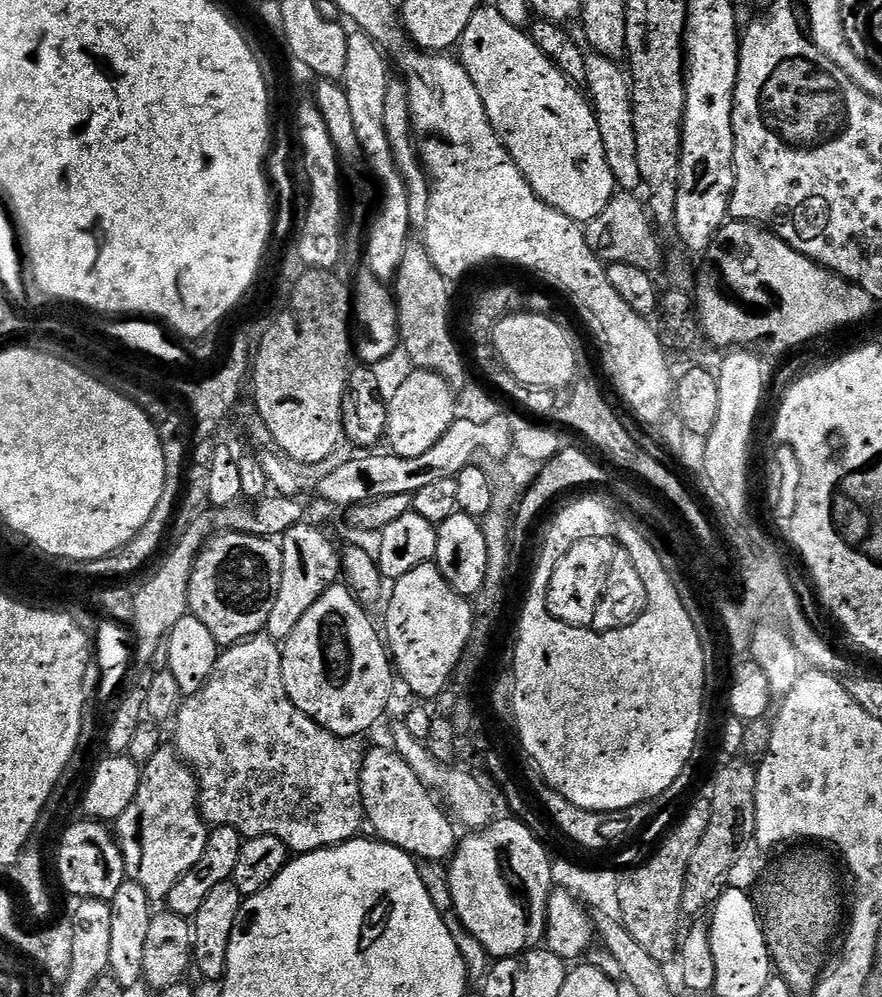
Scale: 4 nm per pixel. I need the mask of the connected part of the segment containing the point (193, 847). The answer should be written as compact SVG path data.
M162 746L142 765L138 794L134 794L134 802L130 802L130 806L114 824L114 835L124 855L127 875L137 880L154 902L167 901L174 886L202 858L209 831L209 825L200 813L200 784L195 772L188 767L175 747Z

